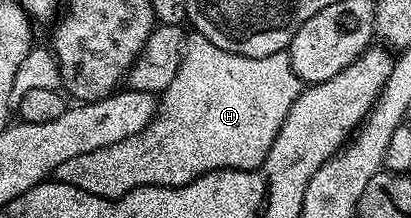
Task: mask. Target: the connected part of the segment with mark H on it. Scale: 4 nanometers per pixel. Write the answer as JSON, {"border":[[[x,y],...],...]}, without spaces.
{"border":[[[193,32],[187,38],[184,58],[180,61],[170,87],[164,89],[158,112],[151,123],[140,133],[110,147],[66,159],[66,163],[57,167],[55,176],[74,187],[82,187],[82,191],[90,191],[90,195],[115,199],[132,189],[147,185],[161,185],[171,189],[189,185],[194,179],[215,169],[254,170],[266,159],[301,88],[300,76],[294,71],[287,52],[265,57],[243,57],[222,51],[222,47],[214,47],[210,39]]]}

